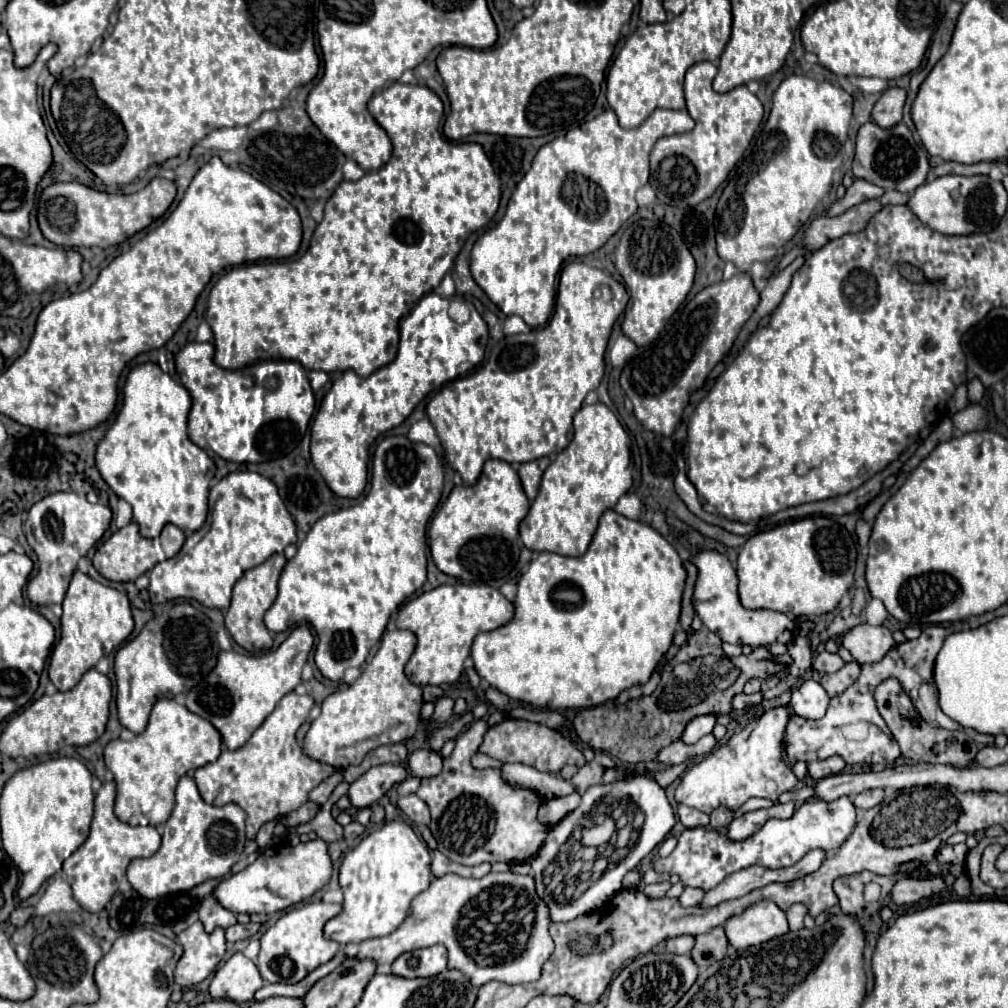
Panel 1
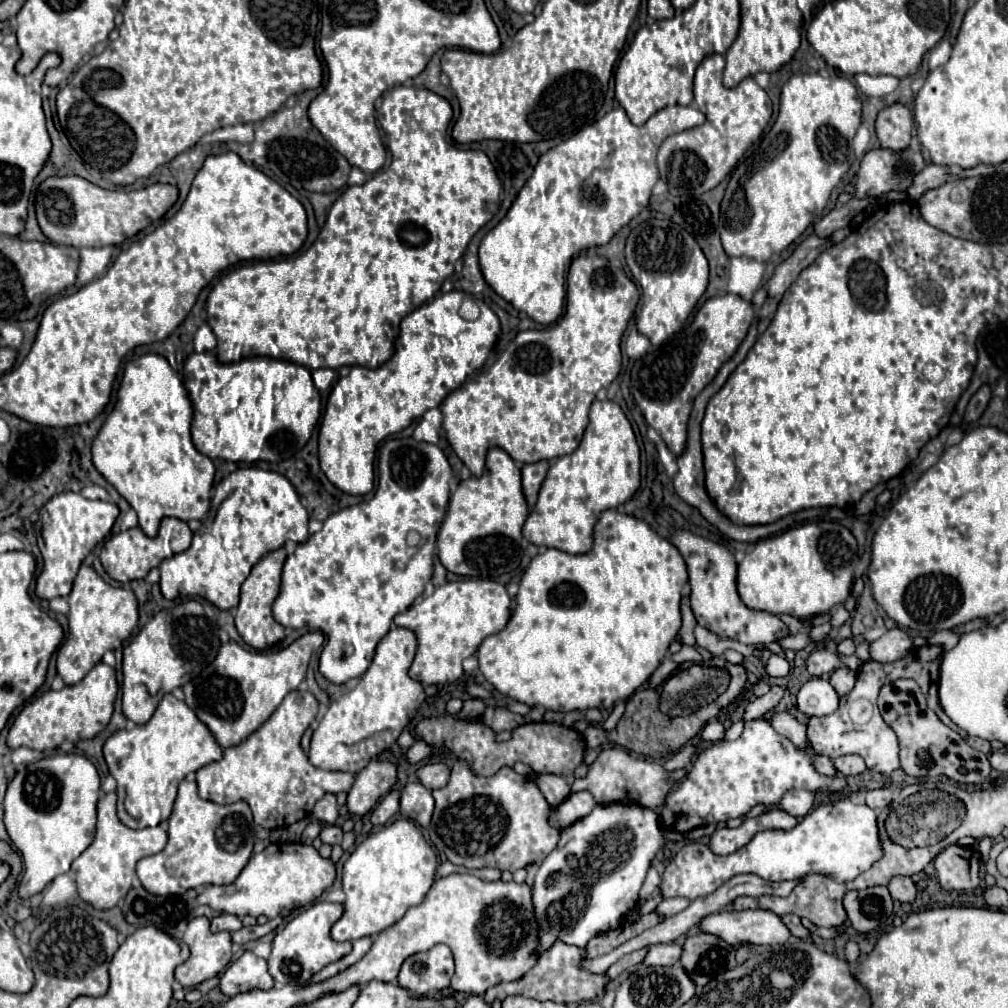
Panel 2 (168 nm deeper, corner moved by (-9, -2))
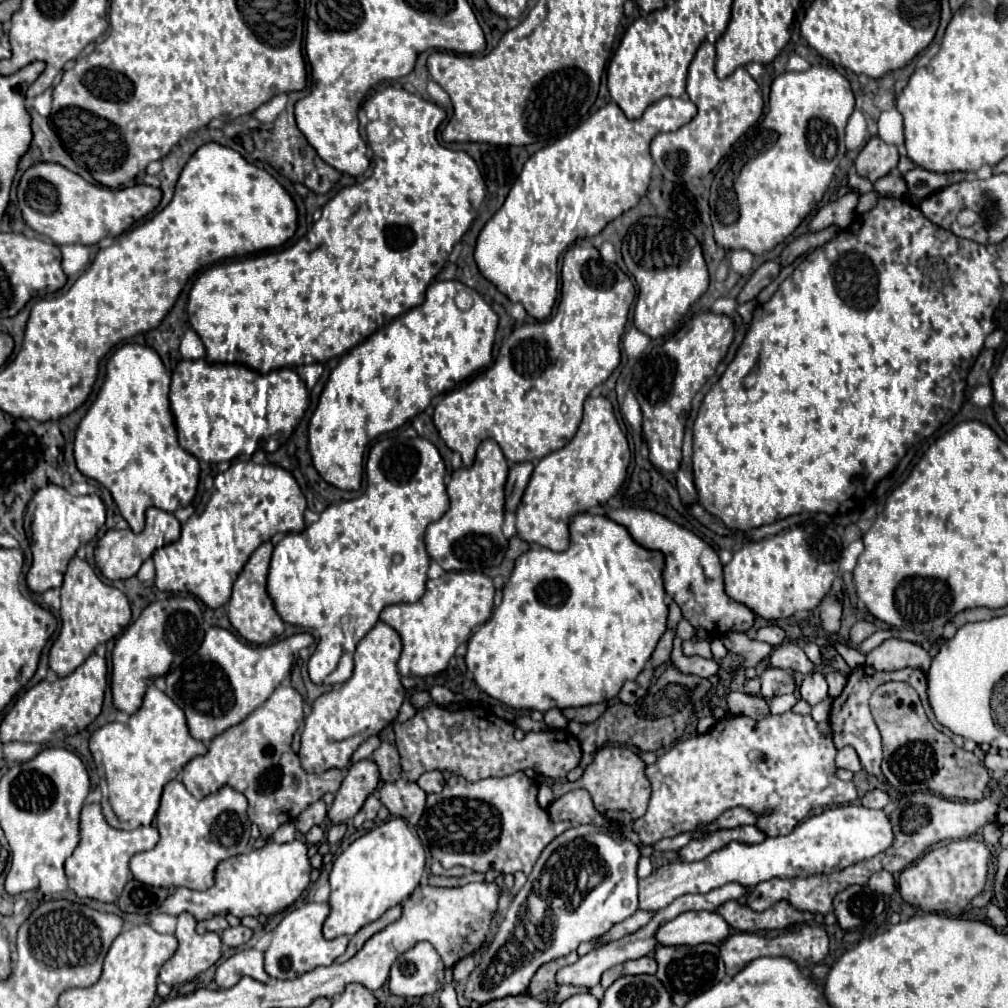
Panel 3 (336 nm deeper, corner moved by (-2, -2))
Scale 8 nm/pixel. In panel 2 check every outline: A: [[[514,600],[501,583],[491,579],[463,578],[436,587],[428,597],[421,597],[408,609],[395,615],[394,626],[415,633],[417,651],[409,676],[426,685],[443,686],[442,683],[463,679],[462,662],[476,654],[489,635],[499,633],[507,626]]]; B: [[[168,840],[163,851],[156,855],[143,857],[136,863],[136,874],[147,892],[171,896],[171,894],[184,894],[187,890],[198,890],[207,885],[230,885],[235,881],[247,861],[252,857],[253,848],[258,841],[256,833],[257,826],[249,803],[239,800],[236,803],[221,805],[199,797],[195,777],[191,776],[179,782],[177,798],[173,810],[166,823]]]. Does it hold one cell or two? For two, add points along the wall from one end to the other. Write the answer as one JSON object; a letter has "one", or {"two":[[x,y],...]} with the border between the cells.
{"A":"one","B":"one"}

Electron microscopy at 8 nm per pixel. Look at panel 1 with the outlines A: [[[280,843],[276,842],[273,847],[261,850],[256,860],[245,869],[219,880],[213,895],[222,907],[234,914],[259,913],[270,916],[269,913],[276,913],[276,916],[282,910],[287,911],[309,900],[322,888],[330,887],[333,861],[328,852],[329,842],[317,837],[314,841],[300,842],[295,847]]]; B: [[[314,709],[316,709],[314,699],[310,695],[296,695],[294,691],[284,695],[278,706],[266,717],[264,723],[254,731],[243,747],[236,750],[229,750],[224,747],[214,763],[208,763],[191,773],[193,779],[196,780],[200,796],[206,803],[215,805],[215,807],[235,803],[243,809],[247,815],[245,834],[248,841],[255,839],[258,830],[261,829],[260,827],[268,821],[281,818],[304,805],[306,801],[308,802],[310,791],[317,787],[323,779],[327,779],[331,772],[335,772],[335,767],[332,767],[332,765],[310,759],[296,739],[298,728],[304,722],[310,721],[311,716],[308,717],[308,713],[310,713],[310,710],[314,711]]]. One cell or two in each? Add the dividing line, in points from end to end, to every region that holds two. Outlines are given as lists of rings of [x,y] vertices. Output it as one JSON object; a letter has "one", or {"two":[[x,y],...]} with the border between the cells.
{"A":"one","B":"one"}

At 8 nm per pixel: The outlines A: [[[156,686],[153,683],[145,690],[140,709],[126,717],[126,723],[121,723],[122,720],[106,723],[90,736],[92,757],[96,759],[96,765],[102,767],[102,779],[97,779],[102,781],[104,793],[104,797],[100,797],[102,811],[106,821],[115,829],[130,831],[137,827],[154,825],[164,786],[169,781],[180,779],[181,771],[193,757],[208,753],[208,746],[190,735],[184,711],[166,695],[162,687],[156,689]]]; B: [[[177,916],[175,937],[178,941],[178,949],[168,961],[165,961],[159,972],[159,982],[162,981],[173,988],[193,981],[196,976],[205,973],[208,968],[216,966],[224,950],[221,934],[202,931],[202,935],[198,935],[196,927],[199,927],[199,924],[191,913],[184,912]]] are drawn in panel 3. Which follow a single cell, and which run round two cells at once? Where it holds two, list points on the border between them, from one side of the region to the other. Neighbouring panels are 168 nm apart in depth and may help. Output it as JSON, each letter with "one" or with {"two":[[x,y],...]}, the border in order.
{"A":"one","B":"one"}

